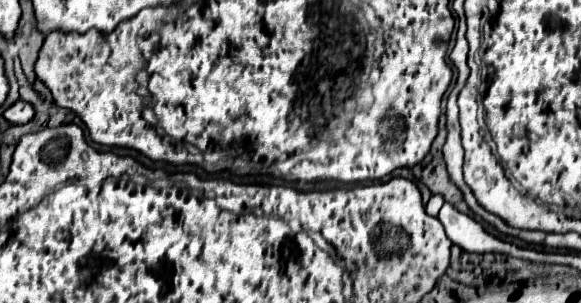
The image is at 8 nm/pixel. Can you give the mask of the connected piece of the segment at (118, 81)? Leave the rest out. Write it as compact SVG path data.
M126 20L126 22L120 22L120 26L116 26L110 34L100 34L94 30L86 32L86 34L62 32L62 30L54 30L50 34L46 34L44 44L40 48L40 56L34 64L34 72L36 72L38 80L48 86L48 90L52 92L54 102L58 106L68 108L82 118L82 122L90 130L90 138L94 142L98 142L102 146L118 146L118 148L138 150L152 162L168 162L172 166L180 166L180 164L190 164L190 160L194 160L192 164L200 166L202 164L200 154L190 154L188 150L184 150L181 143L172 146L170 142L164 142L158 136L158 132L142 120L142 98L136 94L138 84L134 80L136 72L144 68L142 60L144 60L142 54L134 54L134 22Z

